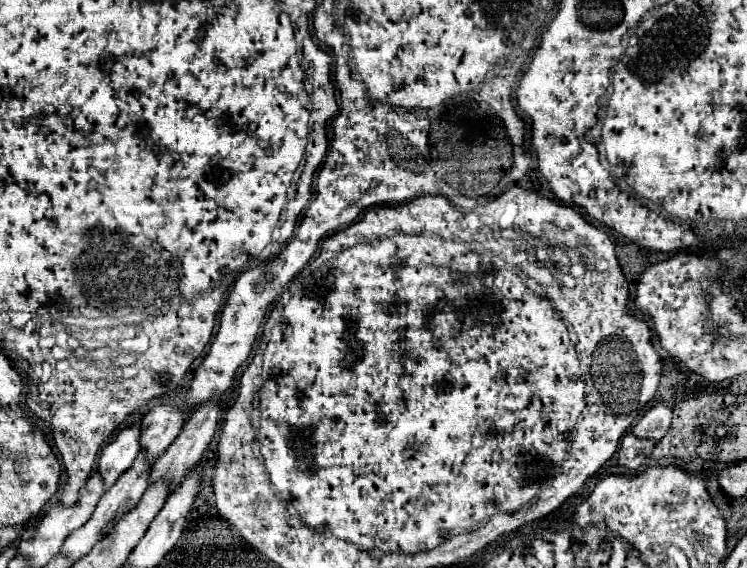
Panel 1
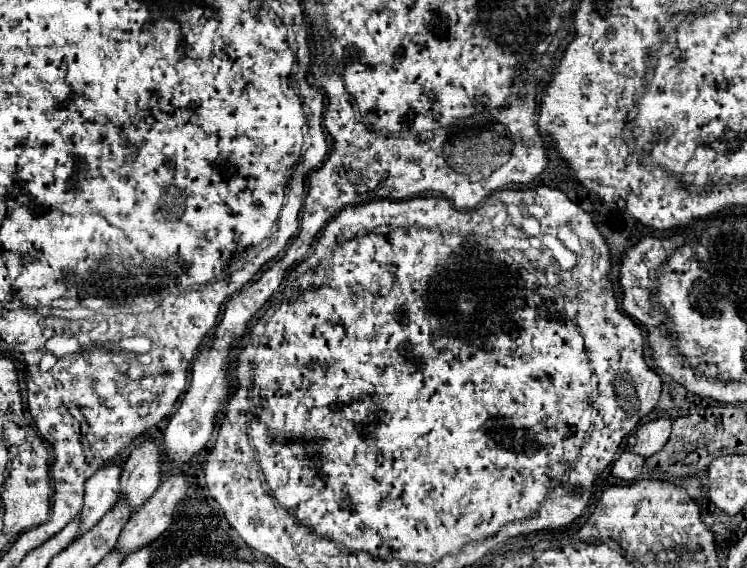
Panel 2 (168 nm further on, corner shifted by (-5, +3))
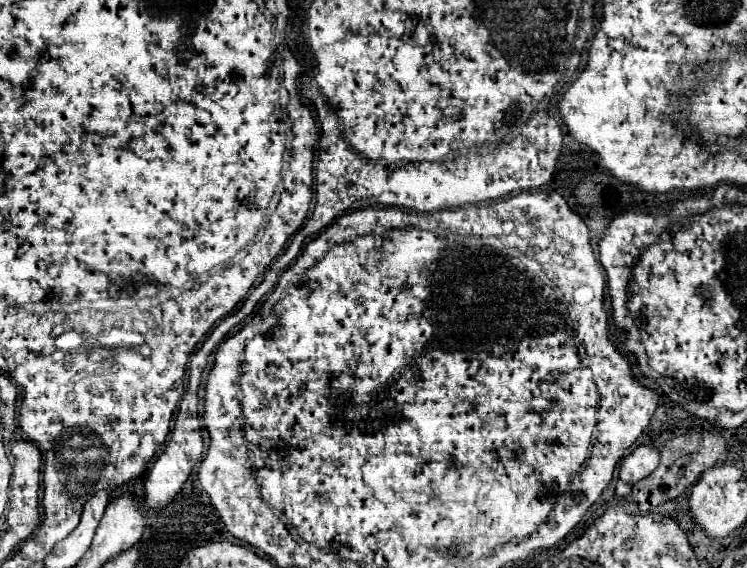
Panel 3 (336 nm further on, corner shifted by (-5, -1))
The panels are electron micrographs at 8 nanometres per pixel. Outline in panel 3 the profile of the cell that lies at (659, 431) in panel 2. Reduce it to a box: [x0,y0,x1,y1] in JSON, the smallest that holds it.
[619,446,659,484]

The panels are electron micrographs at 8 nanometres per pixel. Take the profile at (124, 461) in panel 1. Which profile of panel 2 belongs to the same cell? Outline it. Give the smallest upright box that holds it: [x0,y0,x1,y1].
[77,462,123,536]

